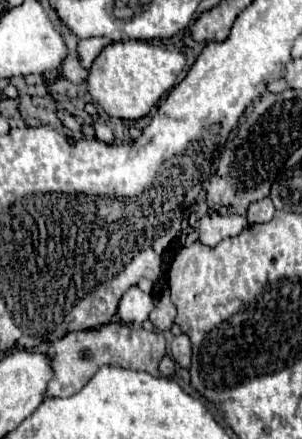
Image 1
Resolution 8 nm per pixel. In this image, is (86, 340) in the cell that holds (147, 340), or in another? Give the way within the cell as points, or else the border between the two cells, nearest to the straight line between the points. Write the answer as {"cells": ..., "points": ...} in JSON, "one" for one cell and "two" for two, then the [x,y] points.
{"cells":"one","points":[[146,347],[119,345]]}

